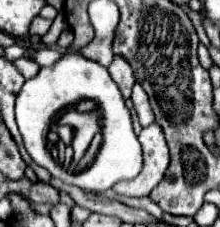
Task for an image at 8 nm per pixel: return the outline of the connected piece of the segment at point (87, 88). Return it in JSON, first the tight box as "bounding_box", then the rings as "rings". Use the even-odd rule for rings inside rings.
{"bounding_box":[16,53,144,191],"rings":[[[66,53],[52,67],[40,67],[38,75],[24,83],[22,91],[16,97],[16,123],[24,139],[24,147],[28,155],[34,159],[34,163],[42,165],[52,173],[52,177],[68,185],[76,185],[84,191],[106,191],[122,179],[134,179],[142,171],[142,163],[144,163],[142,145],[132,129],[130,109],[126,107],[126,101],[118,85],[114,83],[106,67],[102,67],[94,59],[84,57],[82,53]],[[84,97],[90,97],[100,105],[100,111],[104,115],[104,127],[102,127],[104,139],[94,163],[86,171],[78,175],[70,175],[62,165],[54,161],[54,157],[46,149],[46,135],[50,131],[50,123],[54,121],[54,115],[60,113],[70,103],[78,103]]]}

